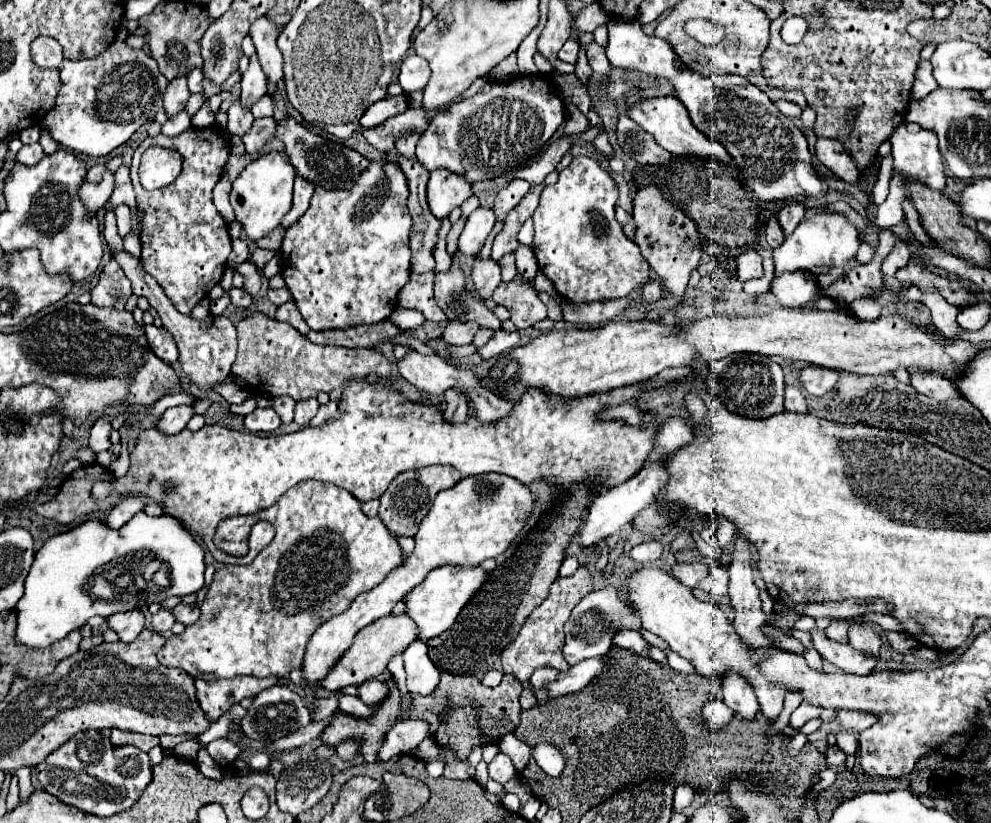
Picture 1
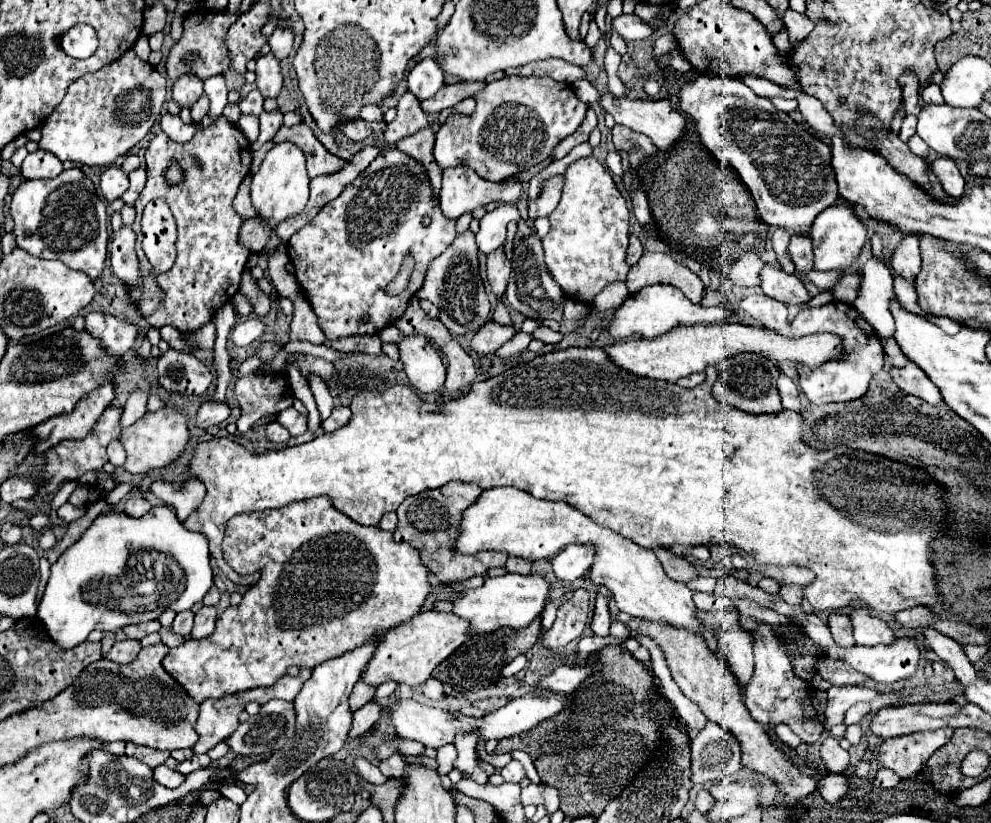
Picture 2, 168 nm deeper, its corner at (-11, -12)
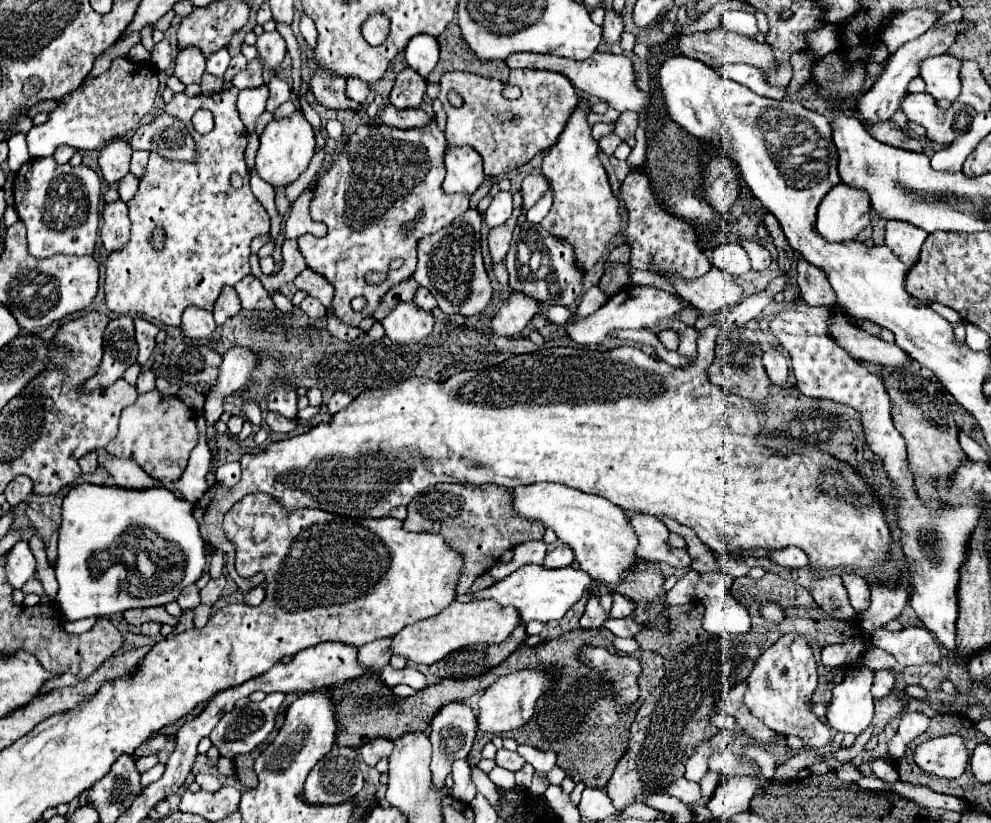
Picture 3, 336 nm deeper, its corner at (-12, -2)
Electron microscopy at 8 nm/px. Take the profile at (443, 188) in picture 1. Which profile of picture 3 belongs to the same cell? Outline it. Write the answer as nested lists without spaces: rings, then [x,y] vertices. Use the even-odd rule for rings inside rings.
[[[469,147],[445,151],[445,193],[471,195],[481,185],[481,155]]]

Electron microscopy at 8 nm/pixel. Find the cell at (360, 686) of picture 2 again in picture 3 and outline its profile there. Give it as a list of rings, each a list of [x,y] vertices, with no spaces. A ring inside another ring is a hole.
[[[377,639],[373,643],[367,643],[359,649],[359,665],[365,669],[365,677],[381,677],[381,671],[389,665],[391,653],[389,653],[391,639]]]

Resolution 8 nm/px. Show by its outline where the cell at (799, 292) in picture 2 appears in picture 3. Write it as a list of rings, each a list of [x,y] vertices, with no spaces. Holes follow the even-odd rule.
[[[741,241],[741,245],[743,245],[745,251],[749,253],[751,267],[753,267],[755,271],[767,271],[767,269],[769,269],[773,257],[771,257],[771,253],[769,253],[763,245],[759,245],[759,243],[755,243],[755,241]]]

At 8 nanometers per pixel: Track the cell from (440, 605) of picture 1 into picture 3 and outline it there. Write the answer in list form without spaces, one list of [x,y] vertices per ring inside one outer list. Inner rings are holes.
[[[527,563],[521,565],[517,571],[513,571],[511,575],[507,575],[501,581],[495,581],[491,587],[481,589],[473,595],[473,601],[483,601],[483,599],[493,599],[497,601],[501,607],[515,607],[519,611],[519,619],[521,623],[529,623],[533,619],[537,621],[553,621],[553,619],[561,619],[567,609],[579,601],[579,597],[583,595],[585,587],[589,587],[593,583],[593,579],[579,569],[573,567],[561,567],[561,569],[545,569],[543,565],[535,565],[535,563]]]

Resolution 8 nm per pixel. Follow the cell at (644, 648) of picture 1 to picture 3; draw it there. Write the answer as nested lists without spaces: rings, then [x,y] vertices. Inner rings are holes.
[[[613,593],[613,607],[611,607],[609,617],[623,619],[623,617],[629,617],[631,613],[633,613],[633,603],[627,597],[623,597],[619,593]]]

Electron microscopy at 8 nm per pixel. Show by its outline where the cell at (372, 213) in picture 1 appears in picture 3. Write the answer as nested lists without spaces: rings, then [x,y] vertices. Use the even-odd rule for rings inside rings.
[[[433,121],[431,129],[393,129],[387,125],[363,125],[357,129],[355,135],[349,137],[347,147],[335,155],[335,161],[329,171],[325,171],[317,181],[317,191],[311,201],[311,217],[313,221],[321,221],[327,225],[327,235],[323,239],[313,237],[311,233],[305,233],[297,239],[299,249],[307,261],[307,267],[315,273],[323,275],[331,287],[335,289],[333,301],[331,301],[331,313],[347,325],[357,327],[365,317],[371,317],[373,311],[381,305],[381,299],[385,293],[399,285],[401,281],[413,277],[413,271],[417,267],[417,245],[423,237],[437,233],[439,229],[447,227],[455,217],[463,215],[469,209],[469,195],[447,195],[441,189],[441,181],[445,177],[445,165],[443,165],[443,153],[445,153],[445,137],[443,131]],[[425,209],[425,215],[417,229],[413,229],[413,235],[403,239],[399,235],[399,227],[405,221],[415,219],[417,211]],[[393,259],[403,259],[403,265],[399,269],[391,269],[389,263]],[[369,271],[385,271],[387,281],[379,285],[369,285],[365,281],[365,275]],[[363,295],[367,299],[367,307],[363,311],[351,309],[351,299]]]

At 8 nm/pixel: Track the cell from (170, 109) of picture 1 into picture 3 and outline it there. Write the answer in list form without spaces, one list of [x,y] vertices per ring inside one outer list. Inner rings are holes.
[[[189,47],[189,49],[179,51],[179,55],[175,59],[175,77],[183,85],[199,83],[203,73],[205,73],[205,57],[197,47]]]

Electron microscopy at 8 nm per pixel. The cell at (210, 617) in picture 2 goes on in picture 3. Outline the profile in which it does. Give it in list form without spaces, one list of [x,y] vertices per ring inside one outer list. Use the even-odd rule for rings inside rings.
[[[225,577],[211,579],[203,589],[201,589],[201,603],[203,605],[215,605],[215,601],[221,597],[221,591],[225,587]]]

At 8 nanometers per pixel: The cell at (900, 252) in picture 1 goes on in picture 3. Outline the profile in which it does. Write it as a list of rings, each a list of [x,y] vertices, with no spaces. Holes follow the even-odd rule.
[[[887,221],[885,225],[885,245],[911,269],[919,261],[921,245],[925,243],[927,233],[903,221]]]

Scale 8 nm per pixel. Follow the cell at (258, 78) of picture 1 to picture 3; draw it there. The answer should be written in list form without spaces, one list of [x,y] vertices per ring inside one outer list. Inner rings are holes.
[[[273,31],[273,33],[263,33],[261,37],[257,37],[257,51],[259,51],[259,61],[269,67],[271,71],[279,69],[279,65],[283,63],[287,49],[285,49],[285,41],[283,37]]]

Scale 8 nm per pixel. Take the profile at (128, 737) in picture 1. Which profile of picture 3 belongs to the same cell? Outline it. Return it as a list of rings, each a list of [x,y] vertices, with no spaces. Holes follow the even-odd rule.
[[[157,733],[157,735],[151,735],[137,751],[135,751],[135,755],[137,757],[145,757],[145,755],[151,755],[151,753],[155,753],[155,751],[161,751],[165,745],[167,745],[167,737],[165,735],[161,735],[161,733]]]

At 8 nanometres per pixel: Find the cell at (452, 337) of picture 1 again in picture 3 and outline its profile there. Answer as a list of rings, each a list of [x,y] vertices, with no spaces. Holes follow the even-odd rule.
[[[511,293],[497,315],[491,319],[491,331],[495,337],[519,335],[533,315],[539,313],[537,301],[525,297],[523,293]]]

